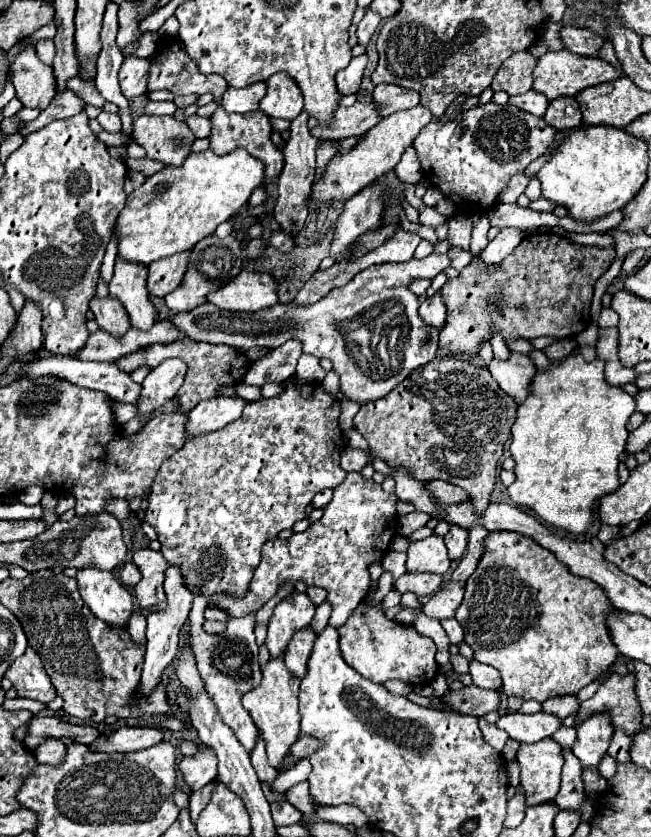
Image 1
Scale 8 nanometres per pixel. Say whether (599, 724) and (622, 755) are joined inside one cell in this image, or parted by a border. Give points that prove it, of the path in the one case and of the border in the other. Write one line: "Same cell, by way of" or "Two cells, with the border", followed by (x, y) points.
Two cells, with the border (608, 754), (608, 749), (610, 748), (612, 737), (614, 736), (614, 730)

